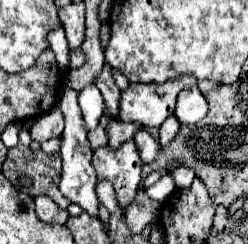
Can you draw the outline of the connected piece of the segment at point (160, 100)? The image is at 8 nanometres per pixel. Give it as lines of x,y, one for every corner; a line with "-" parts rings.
193,75
163,85
131,83
121,95
121,119
141,123
143,127
161,127
161,123
173,115
177,93
195,83
197,79

